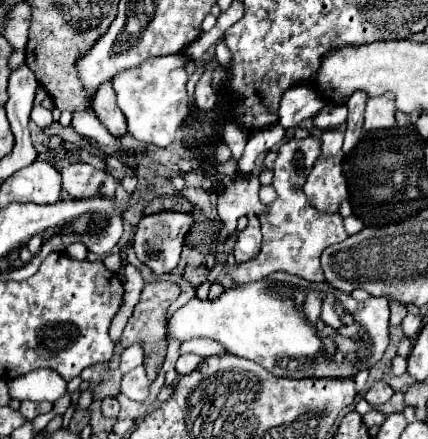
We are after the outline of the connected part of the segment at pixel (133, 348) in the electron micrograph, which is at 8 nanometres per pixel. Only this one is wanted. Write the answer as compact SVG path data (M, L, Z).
M134 343L130 347L124 349L122 353L122 361L120 361L120 371L122 373L128 373L132 371L134 367L142 365L144 363L144 351L142 351L142 345L140 343Z

